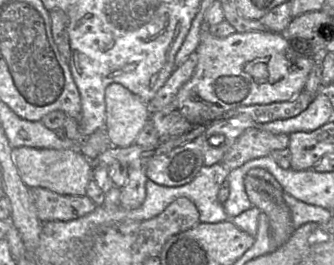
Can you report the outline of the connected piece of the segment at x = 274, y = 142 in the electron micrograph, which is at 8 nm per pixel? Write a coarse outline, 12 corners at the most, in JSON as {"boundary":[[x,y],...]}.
{"boundary":[[242,133],[221,164],[234,170],[288,148],[288,134]]}

